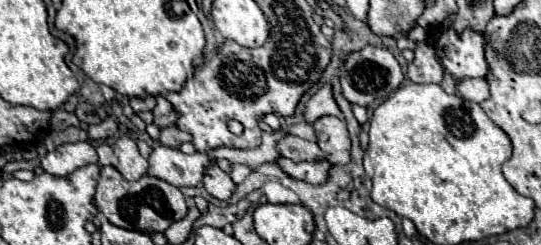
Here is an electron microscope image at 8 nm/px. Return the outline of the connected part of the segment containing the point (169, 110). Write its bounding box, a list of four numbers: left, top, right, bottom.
[147,95,179,139]

